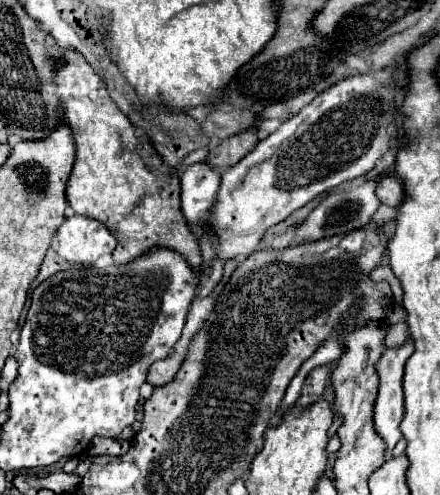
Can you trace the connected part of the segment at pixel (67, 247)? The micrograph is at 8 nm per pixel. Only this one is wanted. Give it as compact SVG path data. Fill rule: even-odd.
M74 215L58 229L58 255L70 263L90 267L102 255L110 255L116 247L116 237L92 217Z

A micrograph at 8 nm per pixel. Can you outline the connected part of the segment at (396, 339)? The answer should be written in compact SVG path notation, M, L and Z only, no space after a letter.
M398 321L398 323L392 323L392 325L386 325L386 331L388 331L388 335L386 335L386 345L388 347L398 347L410 337L406 321Z

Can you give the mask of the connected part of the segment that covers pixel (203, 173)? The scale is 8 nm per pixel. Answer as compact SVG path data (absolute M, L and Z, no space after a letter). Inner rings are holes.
M196 163L182 173L182 213L188 221L202 221L214 207L220 187L220 171Z

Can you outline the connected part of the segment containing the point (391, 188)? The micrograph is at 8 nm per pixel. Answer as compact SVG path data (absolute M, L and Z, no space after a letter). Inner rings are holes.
M388 175L388 177L382 177L378 187L376 187L376 195L382 203L390 205L390 207L398 207L402 201L404 201L404 187L402 187L402 181Z

